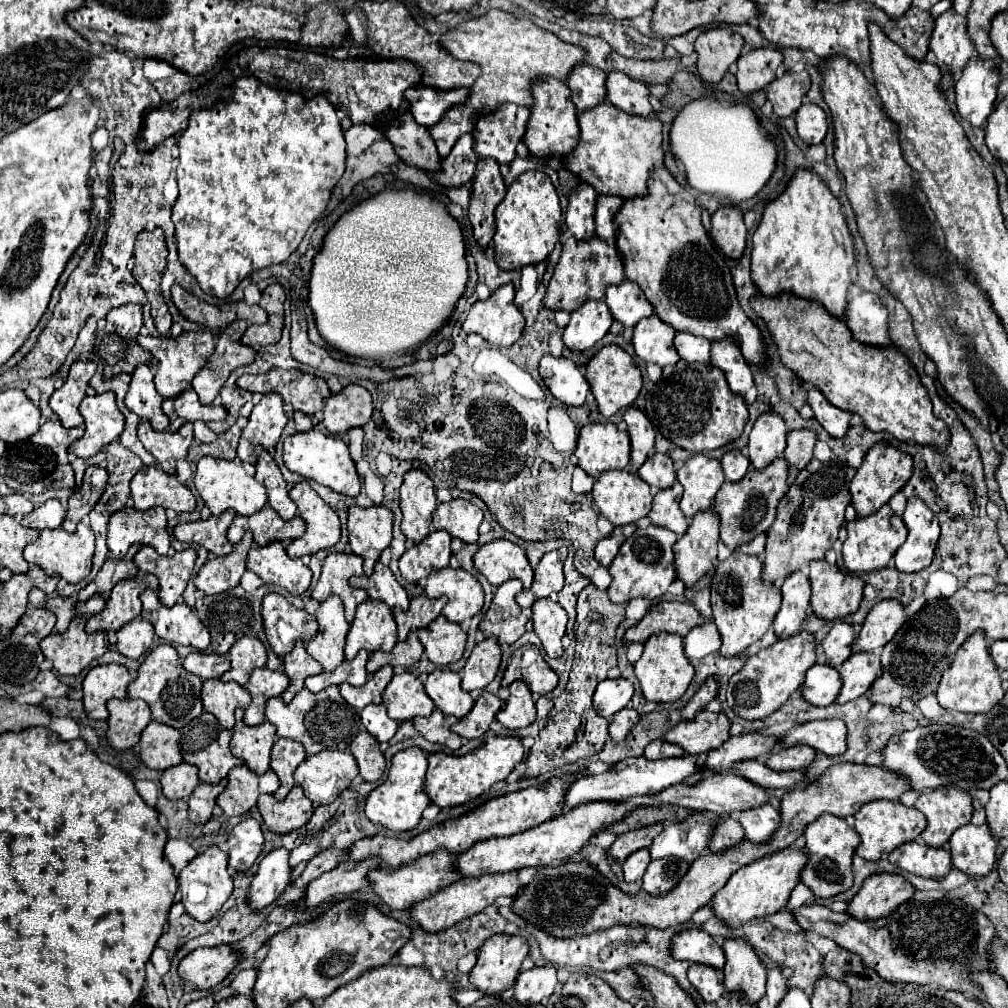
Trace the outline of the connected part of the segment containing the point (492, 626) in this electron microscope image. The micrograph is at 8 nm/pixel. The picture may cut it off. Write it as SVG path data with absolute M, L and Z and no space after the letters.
M517 580L503 582L495 592L489 610L479 622L479 630L485 636L495 636L499 644L513 644L525 632L527 618L521 614L521 608L515 602L521 588L523 584Z

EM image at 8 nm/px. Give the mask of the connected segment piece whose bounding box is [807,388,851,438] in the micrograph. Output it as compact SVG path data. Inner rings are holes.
M811 388L809 390L809 406L813 408L813 414L815 414L815 420L819 420L819 424L833 436L833 438L843 438L847 428L849 428L849 412L841 410L841 408L835 408L833 404L829 404L825 400L825 396L817 390L817 388Z

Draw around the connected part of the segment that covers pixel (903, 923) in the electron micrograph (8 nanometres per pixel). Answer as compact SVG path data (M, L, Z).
M959 898L945 900L909 900L891 916L877 920L857 920L849 914L831 912L821 904L803 904L793 910L793 918L805 932L831 938L837 946L861 956L865 968L875 970L887 982L929 984L935 982L947 990L963 992L981 1000L981 988L969 980L971 972L989 968L987 946L995 934L991 922Z

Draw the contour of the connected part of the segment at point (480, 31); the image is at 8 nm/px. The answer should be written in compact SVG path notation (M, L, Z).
M489 10L485 16L457 24L453 30L447 30L439 36L439 44L453 58L469 60L481 66L477 82L469 88L469 98L461 106L453 106L453 110L447 110L445 118L441 118L437 126L427 128L441 158L449 154L461 134L473 130L479 114L487 114L503 102L515 102L519 106L531 108L531 80L543 74L565 80L571 68L585 58L583 48L567 44L555 34L535 26L531 20L515 18L513 14L507 14L503 10Z

